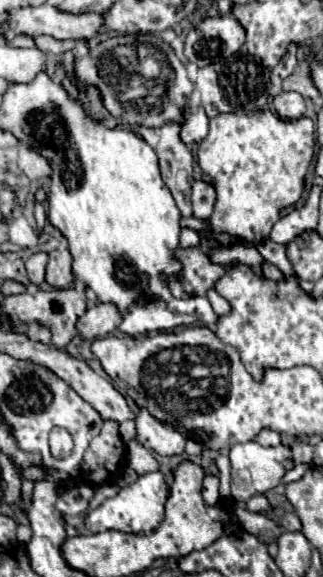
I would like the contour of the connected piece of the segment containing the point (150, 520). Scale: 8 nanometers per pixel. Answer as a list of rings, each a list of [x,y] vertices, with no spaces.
[[[152,471],[140,475],[132,485],[122,487],[114,497],[106,499],[98,509],[86,515],[86,529],[90,533],[104,533],[104,531],[122,531],[134,535],[148,535],[152,533],[164,519],[164,505],[168,499],[168,485],[162,471]]]

